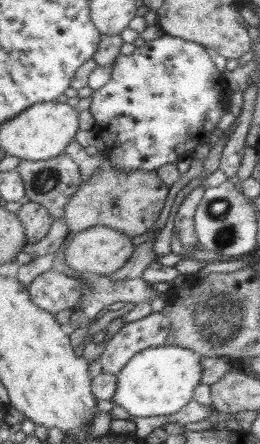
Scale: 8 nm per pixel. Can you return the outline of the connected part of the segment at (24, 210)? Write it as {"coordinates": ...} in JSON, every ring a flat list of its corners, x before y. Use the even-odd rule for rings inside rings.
{"coordinates":[[24,200,23,205,16,211,17,218,25,229,27,243,37,243,45,238,55,222,45,206]]}

